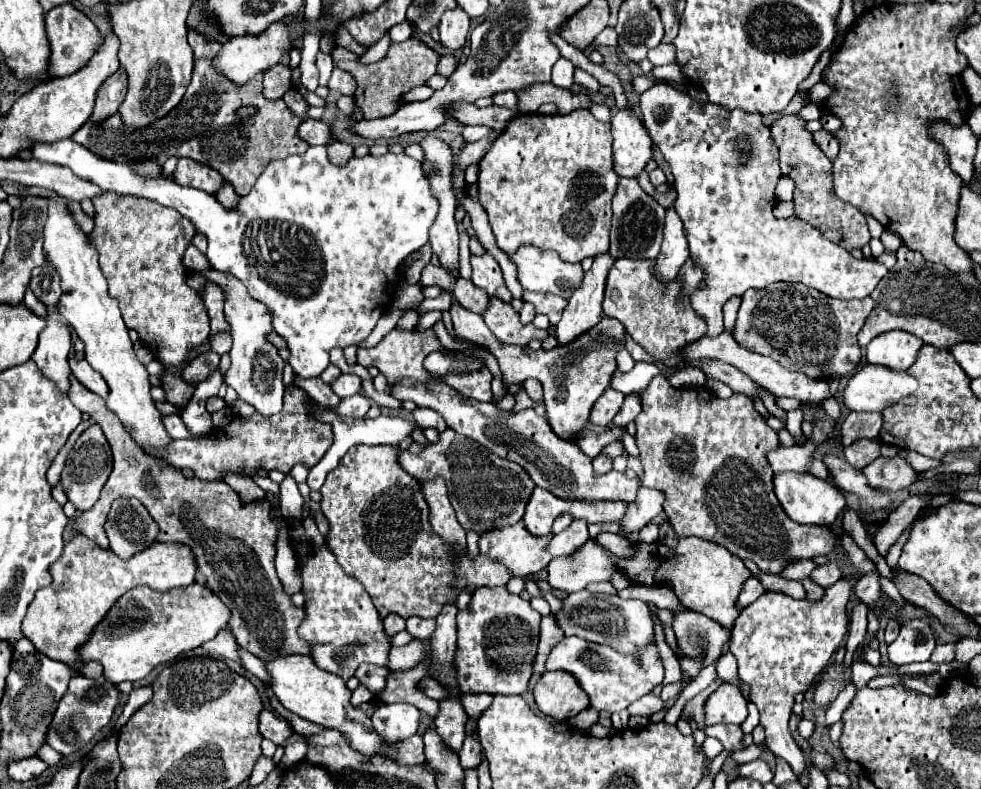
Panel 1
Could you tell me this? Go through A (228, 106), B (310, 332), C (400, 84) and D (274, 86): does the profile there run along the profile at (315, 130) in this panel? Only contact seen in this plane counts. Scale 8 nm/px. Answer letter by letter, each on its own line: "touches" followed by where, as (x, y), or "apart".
A: touches (299, 135)
B: touches (317, 144)
C: apart
D: apart

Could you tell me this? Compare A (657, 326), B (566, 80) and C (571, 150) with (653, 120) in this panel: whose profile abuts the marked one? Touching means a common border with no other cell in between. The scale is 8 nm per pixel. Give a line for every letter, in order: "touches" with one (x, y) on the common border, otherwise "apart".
A: touches (696, 290)
B: apart
C: apart

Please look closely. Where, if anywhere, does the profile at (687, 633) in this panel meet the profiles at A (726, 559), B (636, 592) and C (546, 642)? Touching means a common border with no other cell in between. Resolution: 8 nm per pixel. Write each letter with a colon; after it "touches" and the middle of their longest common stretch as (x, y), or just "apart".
A: touches (710, 617)
B: touches (681, 611)
C: apart

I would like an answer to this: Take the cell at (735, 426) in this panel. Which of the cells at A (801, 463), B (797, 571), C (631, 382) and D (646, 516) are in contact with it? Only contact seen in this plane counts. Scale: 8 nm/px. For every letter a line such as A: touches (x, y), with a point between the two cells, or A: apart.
A: touches (768, 459)
B: touches (794, 561)
C: touches (650, 381)
D: touches (657, 489)

